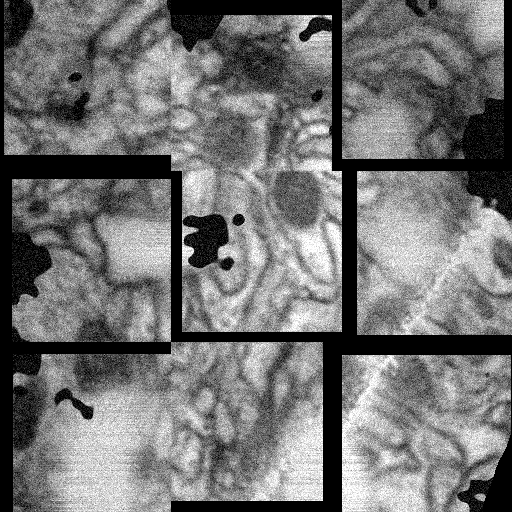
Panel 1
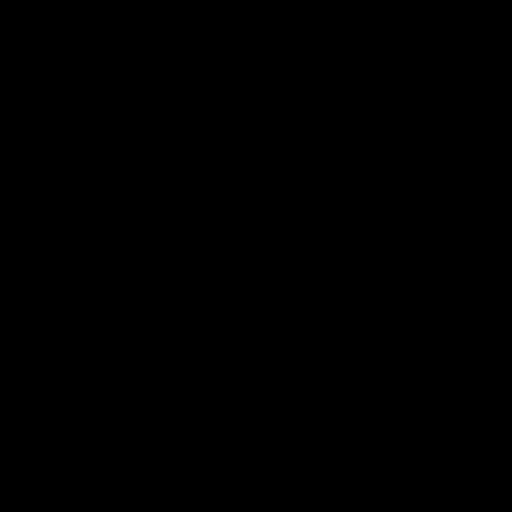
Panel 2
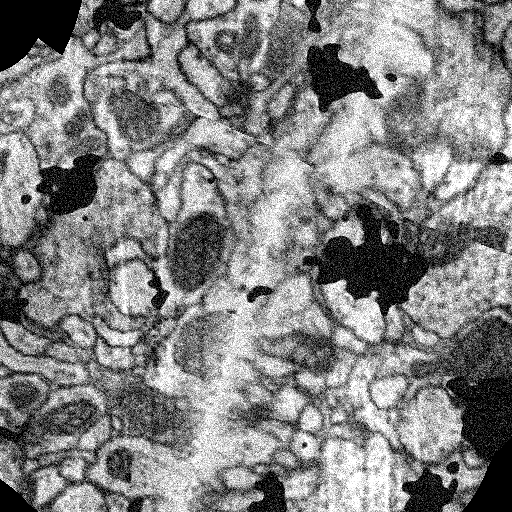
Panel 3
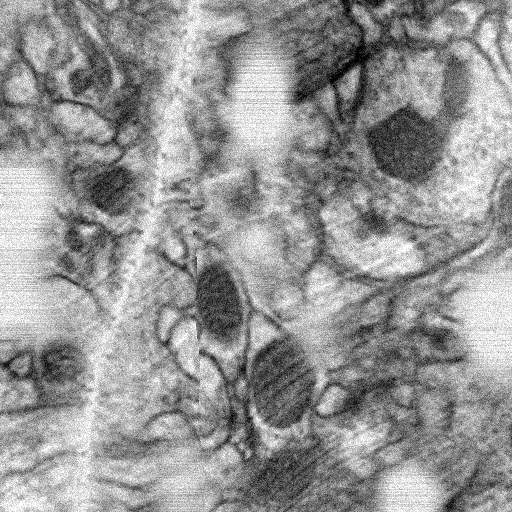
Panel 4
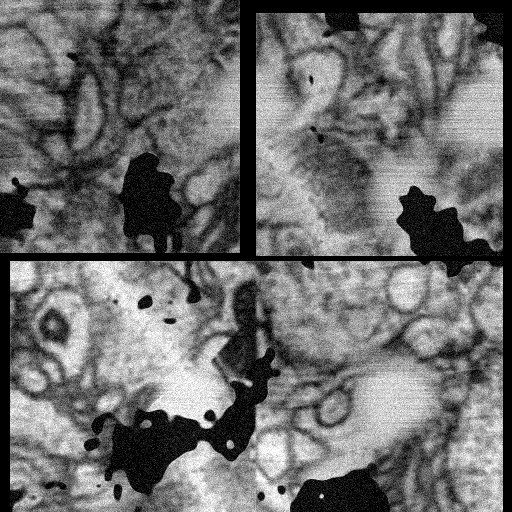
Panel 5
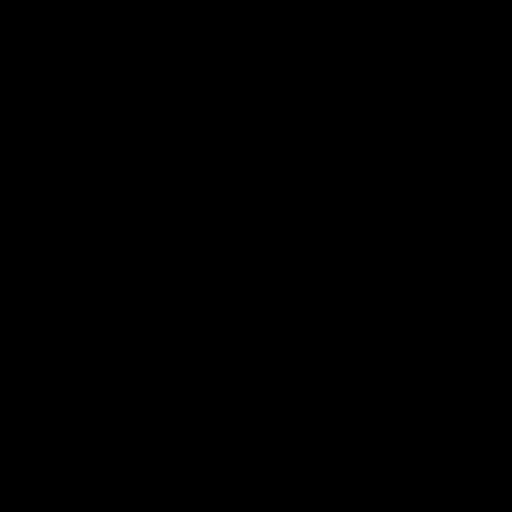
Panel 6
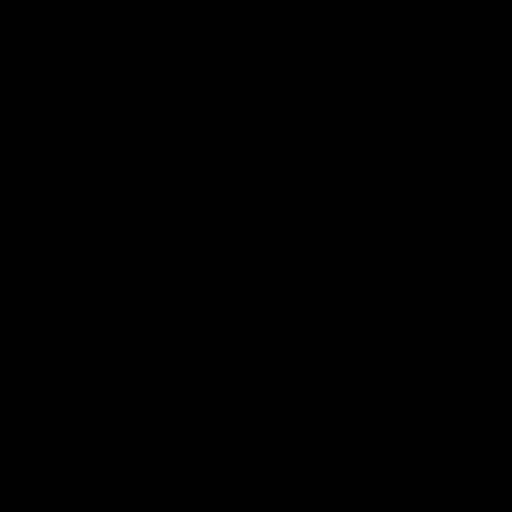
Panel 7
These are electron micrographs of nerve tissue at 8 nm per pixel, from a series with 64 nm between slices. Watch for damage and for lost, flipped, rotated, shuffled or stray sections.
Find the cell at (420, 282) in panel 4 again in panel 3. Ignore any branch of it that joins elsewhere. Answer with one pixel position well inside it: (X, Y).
(344, 338)

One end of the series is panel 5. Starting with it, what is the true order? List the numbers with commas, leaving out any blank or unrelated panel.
5, 1, 3, 4

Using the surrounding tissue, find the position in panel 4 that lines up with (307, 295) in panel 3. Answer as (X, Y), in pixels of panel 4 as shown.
(336, 271)

